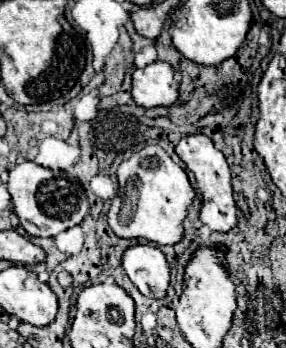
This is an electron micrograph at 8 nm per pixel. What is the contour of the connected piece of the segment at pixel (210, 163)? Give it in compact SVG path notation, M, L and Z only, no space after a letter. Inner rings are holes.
M198 133L198 135L186 135L176 145L178 157L186 163L186 167L196 175L198 187L202 191L202 209L200 209L200 221L208 225L212 231L230 231L238 219L236 219L236 203L232 197L232 185L230 185L230 167L222 155L212 143L210 137Z

